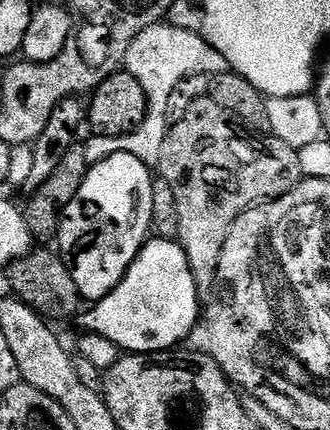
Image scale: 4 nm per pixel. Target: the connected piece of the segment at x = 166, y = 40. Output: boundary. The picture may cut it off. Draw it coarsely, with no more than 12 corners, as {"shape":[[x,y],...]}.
{"shape":[[145,27],[126,72],[145,91],[147,114],[132,133],[92,140],[89,153],[159,164],[171,96],[186,77],[228,72],[198,32]]}

